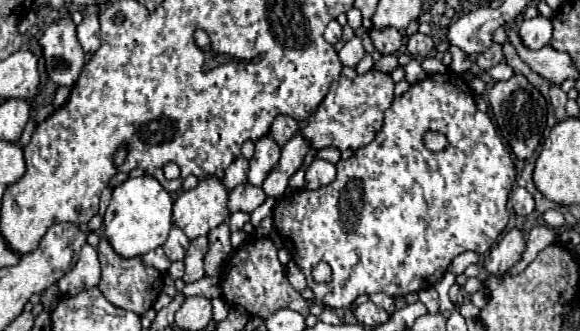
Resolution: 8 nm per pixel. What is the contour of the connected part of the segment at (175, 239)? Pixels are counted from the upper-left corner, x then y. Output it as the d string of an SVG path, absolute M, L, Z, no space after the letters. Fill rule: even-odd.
M173 225L169 237L167 237L165 245L163 245L165 255L169 257L169 261L183 261L187 247L189 247L189 239L187 239L187 235L185 235L179 227Z

